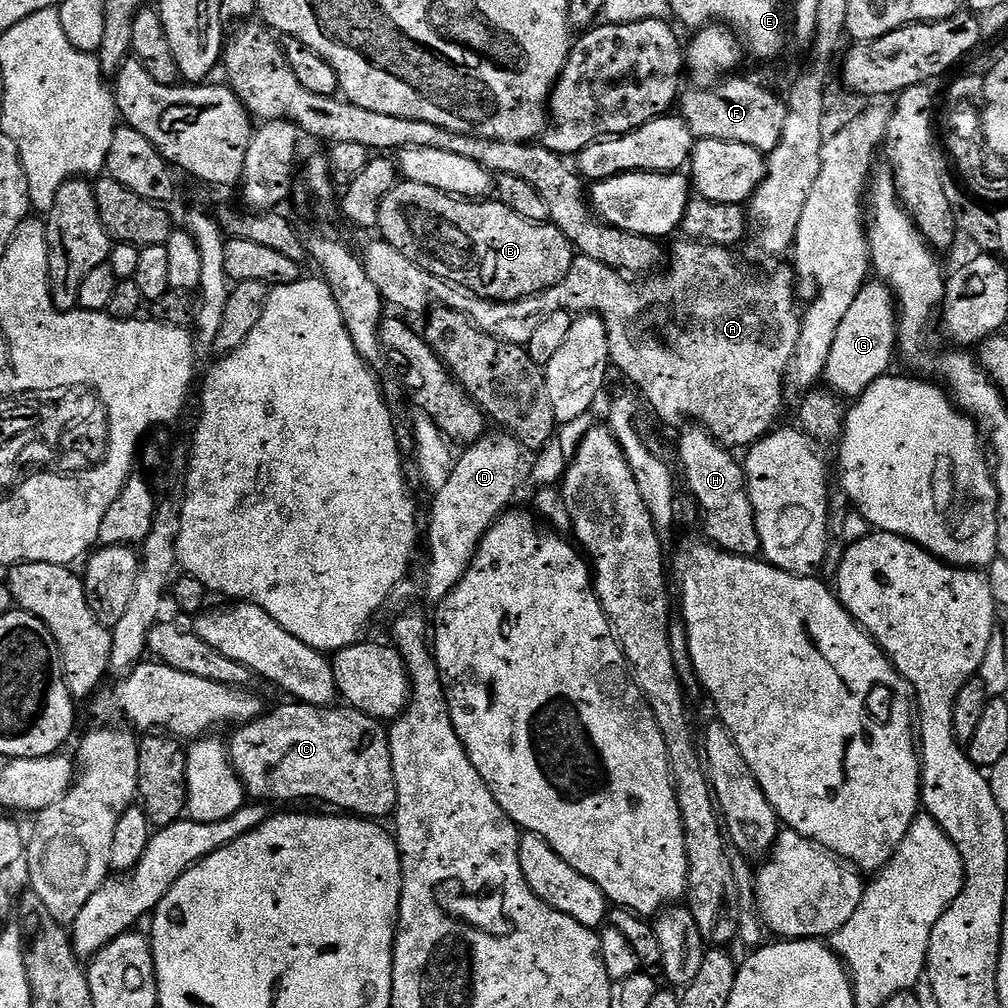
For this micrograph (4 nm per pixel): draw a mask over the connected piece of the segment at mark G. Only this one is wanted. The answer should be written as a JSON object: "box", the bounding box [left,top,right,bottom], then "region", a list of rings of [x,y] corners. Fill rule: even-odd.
{"box":[823,282,898,398],"region":[[[869,282],[854,298],[850,310],[838,325],[838,334],[834,334],[834,346],[830,346],[830,358],[826,362],[823,379],[828,380],[827,387],[841,398],[861,396],[880,376],[889,375],[892,355],[898,352],[898,305],[891,288],[883,282]]]}

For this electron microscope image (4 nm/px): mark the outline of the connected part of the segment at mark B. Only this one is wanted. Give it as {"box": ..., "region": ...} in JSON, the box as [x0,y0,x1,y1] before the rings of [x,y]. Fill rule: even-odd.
{"box":[378,180,574,300],"region":[[[404,180],[398,182],[382,198],[378,232],[394,250],[398,250],[410,262],[422,266],[430,274],[466,288],[486,300],[522,300],[545,292],[566,278],[572,269],[574,249],[571,242],[550,222],[535,224],[510,210],[492,198],[479,202],[448,196],[430,186]]]}

